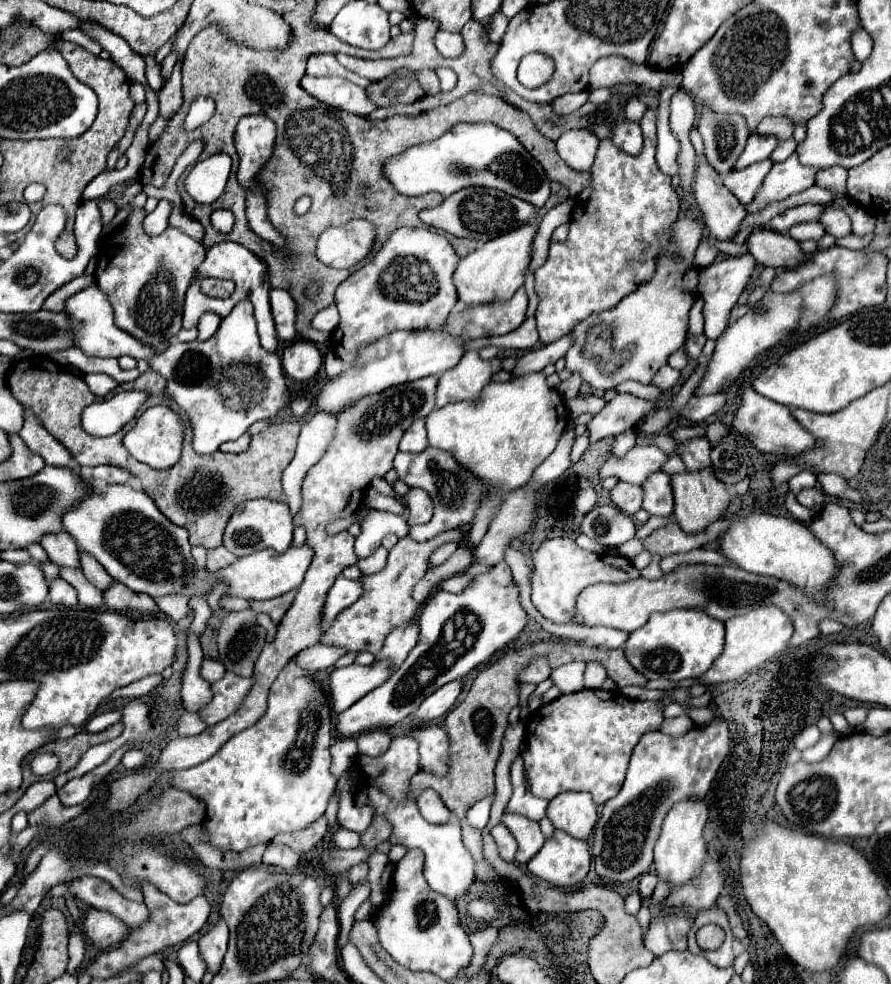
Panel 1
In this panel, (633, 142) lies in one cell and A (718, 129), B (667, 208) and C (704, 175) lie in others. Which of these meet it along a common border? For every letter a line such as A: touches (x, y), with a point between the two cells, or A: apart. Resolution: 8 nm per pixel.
A: apart
B: touches (627, 152)
C: apart

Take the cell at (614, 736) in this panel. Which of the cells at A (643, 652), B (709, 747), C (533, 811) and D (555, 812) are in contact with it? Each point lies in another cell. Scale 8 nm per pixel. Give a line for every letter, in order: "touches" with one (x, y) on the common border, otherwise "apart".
A: apart
B: touches (628, 765)
C: touches (528, 783)
D: touches (578, 791)

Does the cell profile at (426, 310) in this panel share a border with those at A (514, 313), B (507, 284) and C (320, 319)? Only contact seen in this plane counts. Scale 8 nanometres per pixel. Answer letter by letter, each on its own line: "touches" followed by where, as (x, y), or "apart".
A: touches (447, 316)
B: touches (454, 283)
C: touches (339, 317)

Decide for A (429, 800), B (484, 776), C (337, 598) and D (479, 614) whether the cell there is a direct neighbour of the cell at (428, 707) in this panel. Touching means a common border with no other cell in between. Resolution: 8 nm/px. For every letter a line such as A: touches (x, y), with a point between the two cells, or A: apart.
A: apart
B: touches (451, 709)
C: apart
D: touches (434, 692)

